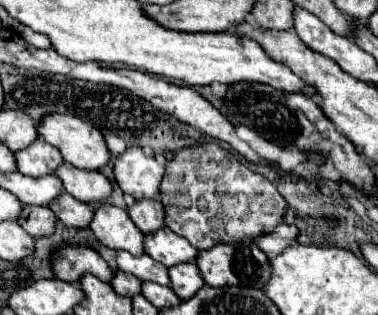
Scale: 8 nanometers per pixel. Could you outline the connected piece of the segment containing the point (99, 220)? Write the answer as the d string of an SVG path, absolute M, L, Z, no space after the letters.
M102 204L94 212L90 228L96 238L112 250L126 250L132 256L144 254L144 234L142 230L138 230L138 226L134 226L132 218L122 208Z

